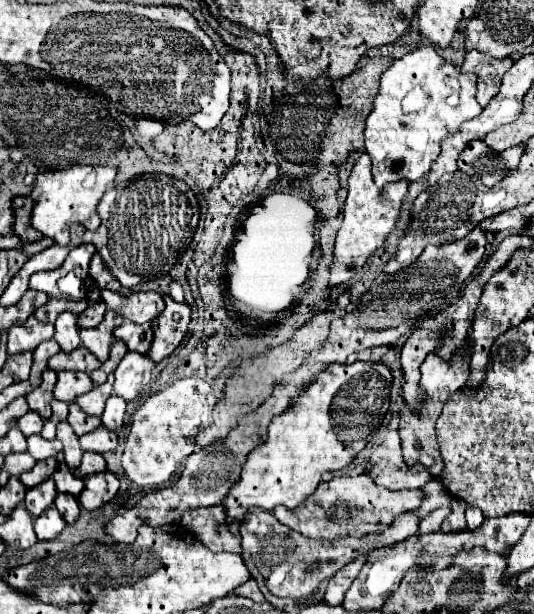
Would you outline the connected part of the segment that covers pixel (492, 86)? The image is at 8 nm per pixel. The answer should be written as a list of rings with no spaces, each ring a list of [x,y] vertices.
[[[469,51],[465,55],[461,71],[477,75],[477,81],[479,81],[477,83],[477,101],[481,103],[481,107],[485,107],[499,93],[501,79],[511,65],[513,65],[513,61],[509,57],[503,61],[497,61],[479,51]]]

